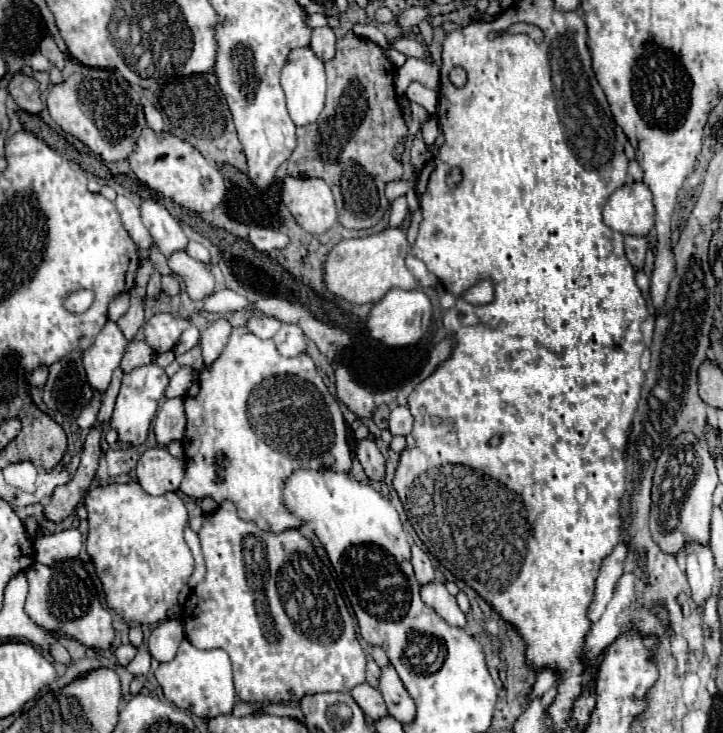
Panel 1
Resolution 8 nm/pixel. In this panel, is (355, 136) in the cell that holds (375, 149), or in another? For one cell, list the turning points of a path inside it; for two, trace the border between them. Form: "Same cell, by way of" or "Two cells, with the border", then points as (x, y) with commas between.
Same cell, by way of (363, 149)

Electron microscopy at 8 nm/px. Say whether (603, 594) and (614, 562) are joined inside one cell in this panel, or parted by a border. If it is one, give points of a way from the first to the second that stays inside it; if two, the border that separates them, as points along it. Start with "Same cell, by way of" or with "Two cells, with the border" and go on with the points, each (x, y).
Same cell, by way of (611, 578)

